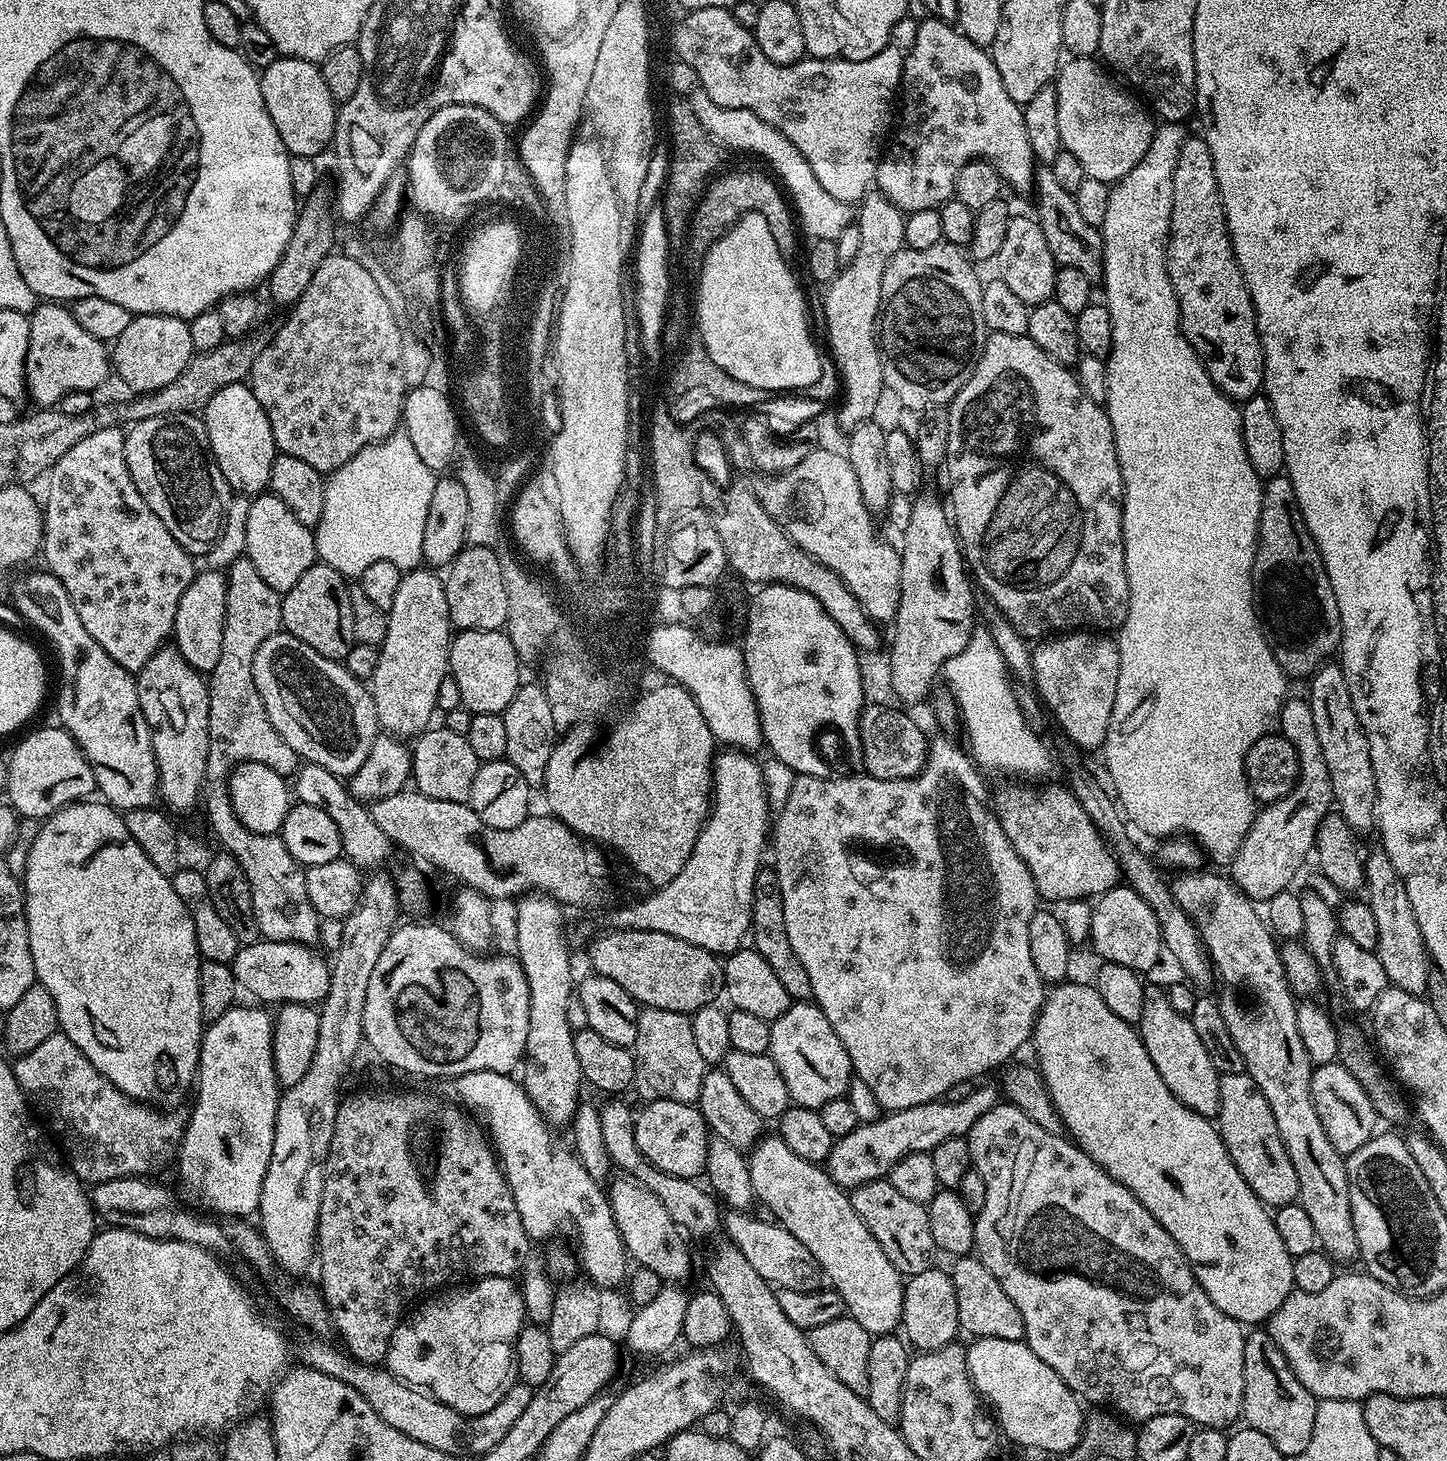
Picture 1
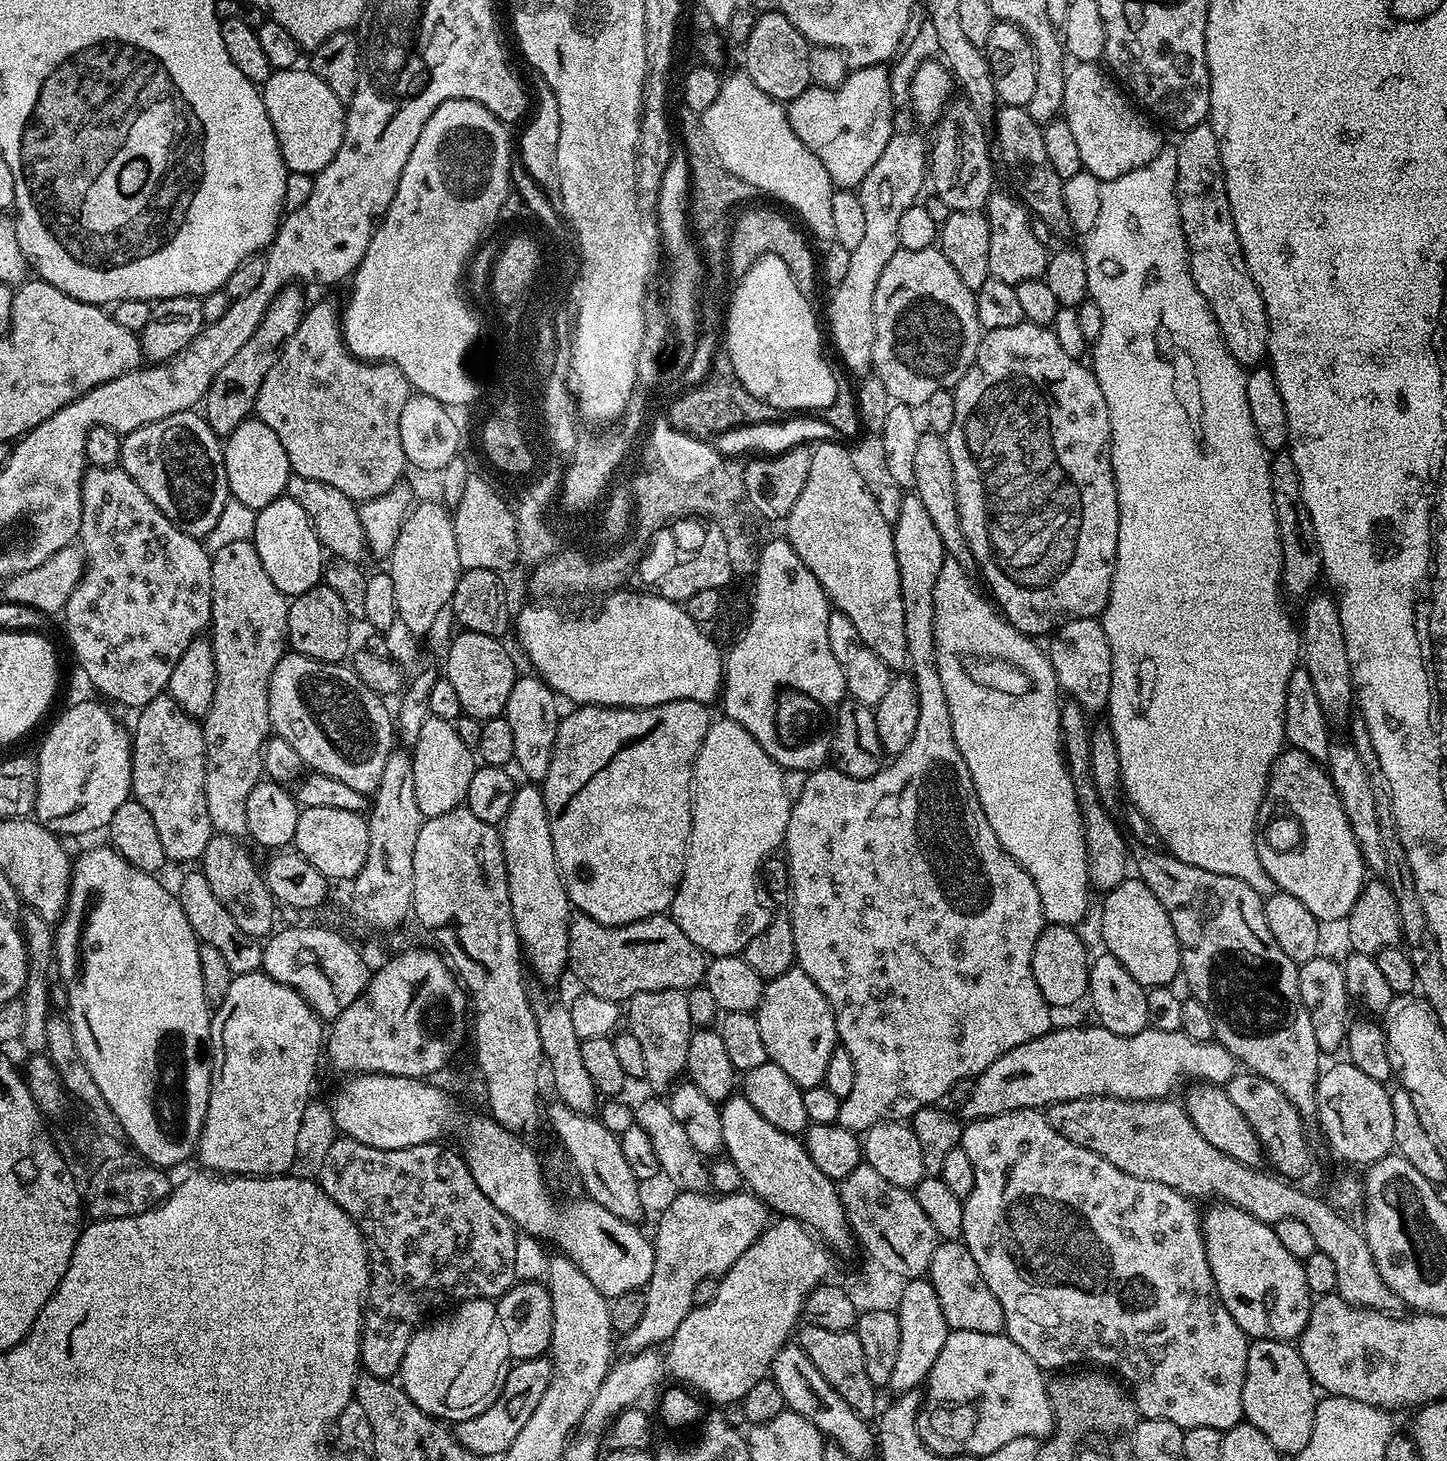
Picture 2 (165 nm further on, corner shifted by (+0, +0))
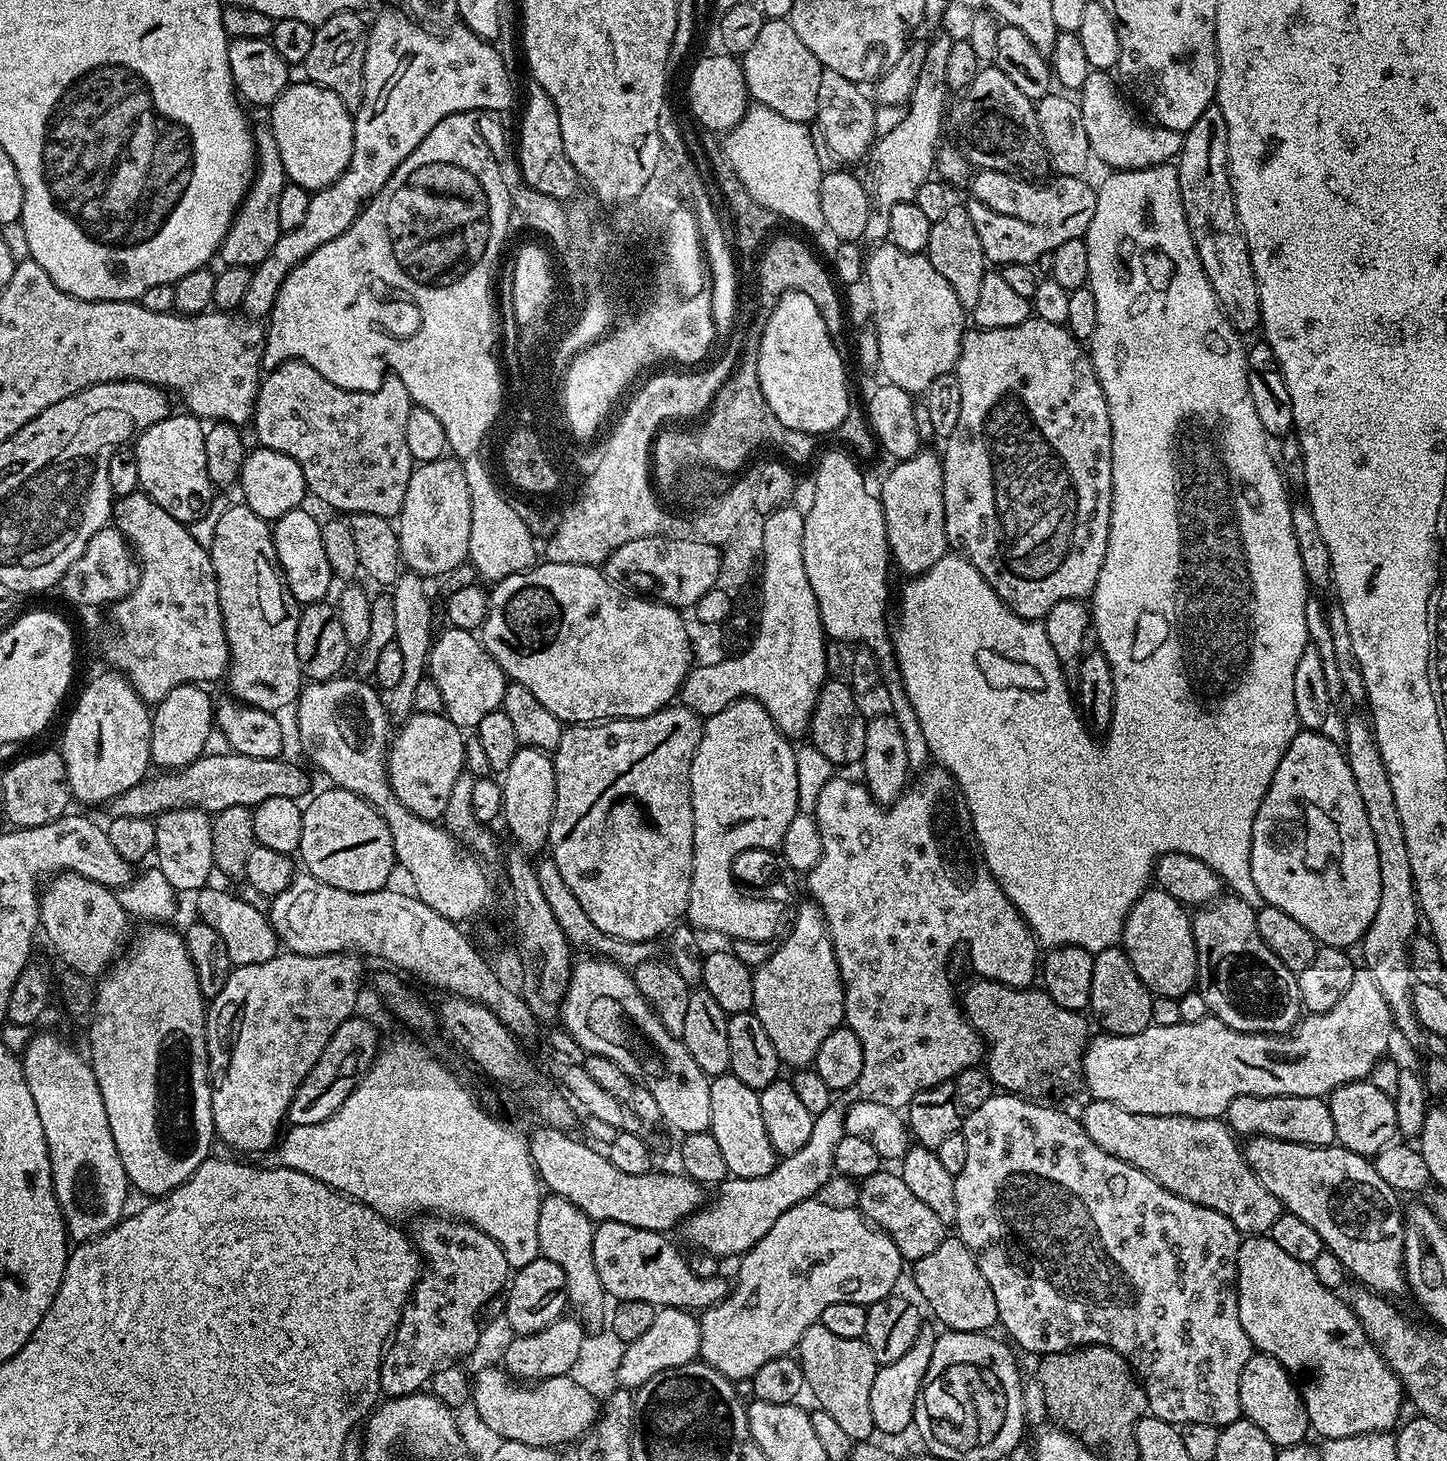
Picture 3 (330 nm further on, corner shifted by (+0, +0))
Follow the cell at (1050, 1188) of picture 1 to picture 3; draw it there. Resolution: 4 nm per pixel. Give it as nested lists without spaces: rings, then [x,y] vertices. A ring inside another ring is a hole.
[[[993,1094],[982,1102],[982,1106],[978,1106],[978,1110],[965,1115],[962,1131],[966,1142],[966,1166],[962,1166],[954,1182],[954,1202],[958,1202],[954,1232],[974,1254],[978,1270],[982,1270],[982,1278],[986,1278],[986,1282],[990,1282],[990,1290],[994,1290],[994,1302],[998,1302],[1000,1315],[999,1327],[1004,1327],[1012,1335],[1011,1343],[1017,1349],[1025,1348],[1035,1354],[1070,1352],[1090,1344],[1113,1348],[1126,1358],[1143,1384],[1148,1412],[1171,1424],[1183,1426],[1202,1422],[1223,1426],[1241,1419],[1240,1379],[1246,1362],[1254,1355],[1250,1338],[1246,1330],[1242,1330],[1242,1322],[1238,1318],[1236,1263],[1242,1233],[1236,1229],[1234,1222],[1230,1222],[1230,1218],[1218,1214],[1218,1210],[1210,1210],[1176,1196],[1154,1182],[1154,1178],[1142,1174],[1142,1170],[1114,1158],[1114,1154],[1106,1154],[1102,1146],[1094,1146],[1094,1142],[1090,1142],[1090,1134],[1086,1134],[1075,1115],[1047,1108],[1044,1104],[1031,1104],[1028,1100],[1031,1099],[1020,1094]]]

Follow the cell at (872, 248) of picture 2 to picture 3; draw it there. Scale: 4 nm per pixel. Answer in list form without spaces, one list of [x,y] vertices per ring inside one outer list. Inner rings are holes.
[[[944,36],[929,43],[922,70],[918,73],[911,99],[906,104],[904,117],[890,134],[879,137],[873,143],[872,150],[866,157],[866,187],[870,214],[866,218],[864,240],[870,242],[869,245],[883,244],[888,240],[890,210],[894,210],[894,206],[902,202],[915,201],[918,186],[922,186],[922,182],[926,182],[933,175],[936,167],[936,149],[941,143],[940,131],[943,128],[945,131],[946,128],[946,105],[950,100],[946,69],[951,45],[952,40]]]

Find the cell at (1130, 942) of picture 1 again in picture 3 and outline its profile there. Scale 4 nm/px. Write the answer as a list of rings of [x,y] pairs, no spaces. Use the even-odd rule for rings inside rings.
[[[1152,886],[1136,899],[1132,909],[1128,911],[1128,917],[1123,925],[1123,950],[1130,958],[1130,966],[1134,966],[1134,974],[1138,974],[1138,978],[1142,978],[1142,982],[1147,986],[1149,992],[1179,1000],[1182,994],[1195,989],[1196,947],[1194,946],[1190,912],[1185,905],[1170,898],[1170,894],[1166,894],[1162,889]]]

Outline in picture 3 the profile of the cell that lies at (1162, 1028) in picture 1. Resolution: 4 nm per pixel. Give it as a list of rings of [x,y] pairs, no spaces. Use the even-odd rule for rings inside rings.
[[[1269,1136],[1251,1137],[1243,1145],[1242,1155],[1250,1170],[1254,1170],[1258,1182],[1262,1182],[1262,1186],[1266,1186],[1266,1190],[1270,1190],[1270,1194],[1274,1194],[1274,1198],[1278,1198],[1287,1211],[1314,1226],[1325,1249],[1338,1254],[1349,1277],[1357,1276],[1365,1289],[1389,1298],[1397,1298],[1406,1292],[1404,1212],[1396,1205],[1398,1194],[1386,1186],[1386,1182],[1382,1182],[1375,1163],[1369,1157],[1359,1156],[1339,1146],[1315,1148],[1289,1140],[1275,1140]]]

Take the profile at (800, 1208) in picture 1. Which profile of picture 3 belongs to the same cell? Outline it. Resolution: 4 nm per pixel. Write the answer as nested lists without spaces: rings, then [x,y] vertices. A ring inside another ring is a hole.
[[[731,1074],[717,1076],[710,1086],[710,1102],[712,1103],[712,1126],[722,1155],[726,1158],[726,1166],[733,1177],[762,1178],[775,1170],[778,1157],[770,1138],[766,1134],[766,1122],[762,1122],[762,1106],[760,1093],[755,1092],[746,1082],[738,1082]]]

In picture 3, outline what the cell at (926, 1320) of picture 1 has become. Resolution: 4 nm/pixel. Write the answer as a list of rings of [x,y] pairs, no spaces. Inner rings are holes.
[[[921,1327],[918,1338],[914,1338],[914,1346],[898,1358],[898,1362],[890,1362],[877,1367],[874,1374],[874,1387],[870,1390],[870,1414],[874,1414],[876,1432],[885,1432],[888,1436],[896,1436],[913,1427],[916,1418],[916,1399],[920,1397],[920,1387],[924,1385],[926,1370],[930,1366],[930,1358],[934,1354],[937,1329]]]

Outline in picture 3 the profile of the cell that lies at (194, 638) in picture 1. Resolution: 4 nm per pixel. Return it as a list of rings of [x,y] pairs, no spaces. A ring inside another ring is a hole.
[[[179,684],[155,705],[150,734],[151,763],[160,770],[179,770],[205,755],[208,739],[214,736],[214,700],[208,697],[207,687],[198,684]]]

